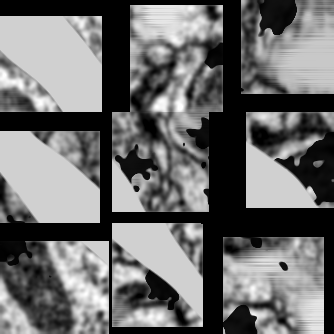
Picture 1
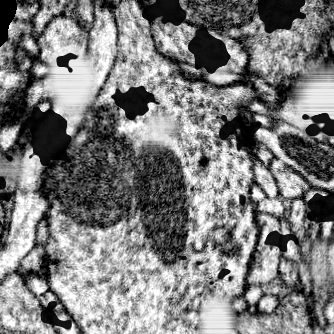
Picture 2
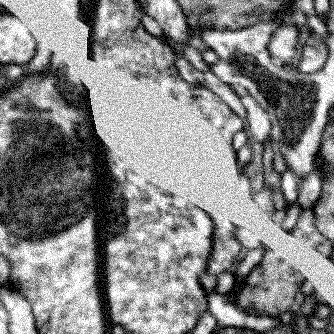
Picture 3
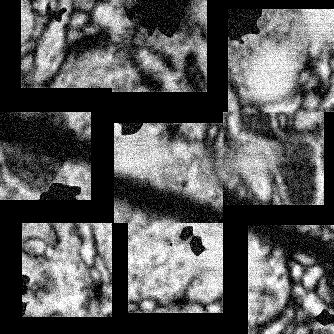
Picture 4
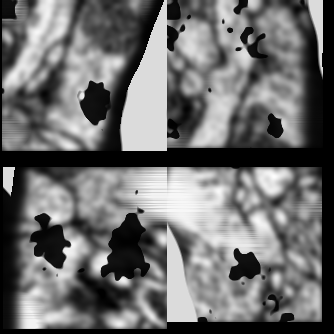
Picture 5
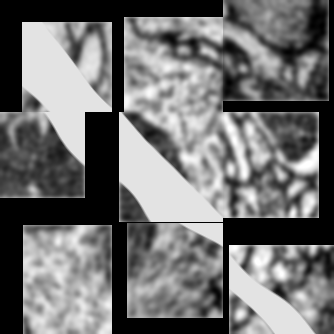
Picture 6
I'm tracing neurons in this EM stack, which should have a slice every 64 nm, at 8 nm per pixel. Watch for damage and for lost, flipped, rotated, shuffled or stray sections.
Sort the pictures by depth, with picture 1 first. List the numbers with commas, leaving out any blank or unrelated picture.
1, 5, 2, 6, 3, 4

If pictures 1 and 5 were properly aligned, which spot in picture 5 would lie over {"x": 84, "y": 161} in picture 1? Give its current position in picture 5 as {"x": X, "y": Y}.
{"x": 286, "y": 250}

